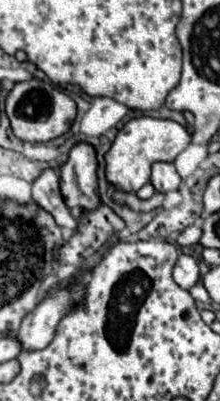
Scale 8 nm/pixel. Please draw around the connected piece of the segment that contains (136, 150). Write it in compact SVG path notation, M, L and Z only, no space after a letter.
M137 117L125 123L125 127L117 133L109 151L105 153L105 177L117 189L137 193L151 175L151 165L155 161L171 163L191 141L191 133L187 127L169 121L169 119L153 119L153 117Z

